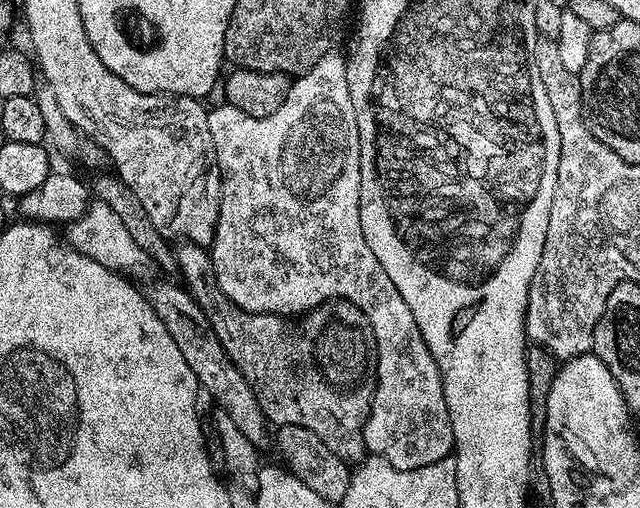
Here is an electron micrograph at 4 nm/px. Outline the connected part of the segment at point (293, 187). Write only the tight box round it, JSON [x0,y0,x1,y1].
[207,51,455,471]

